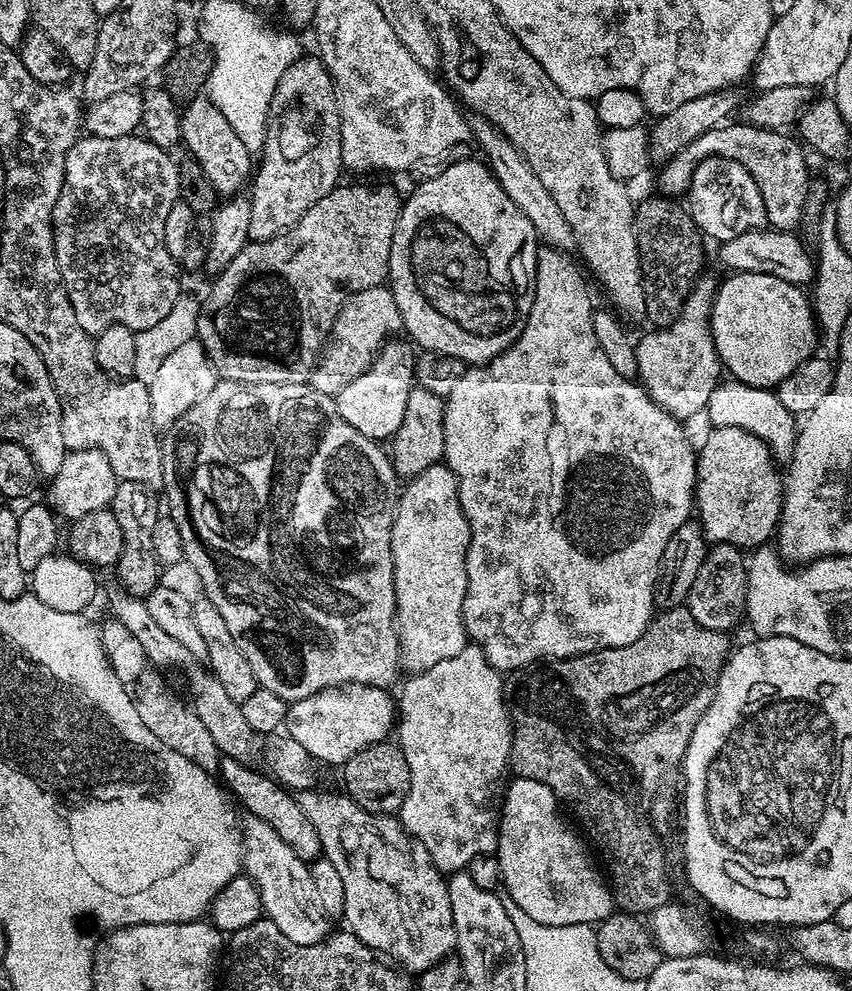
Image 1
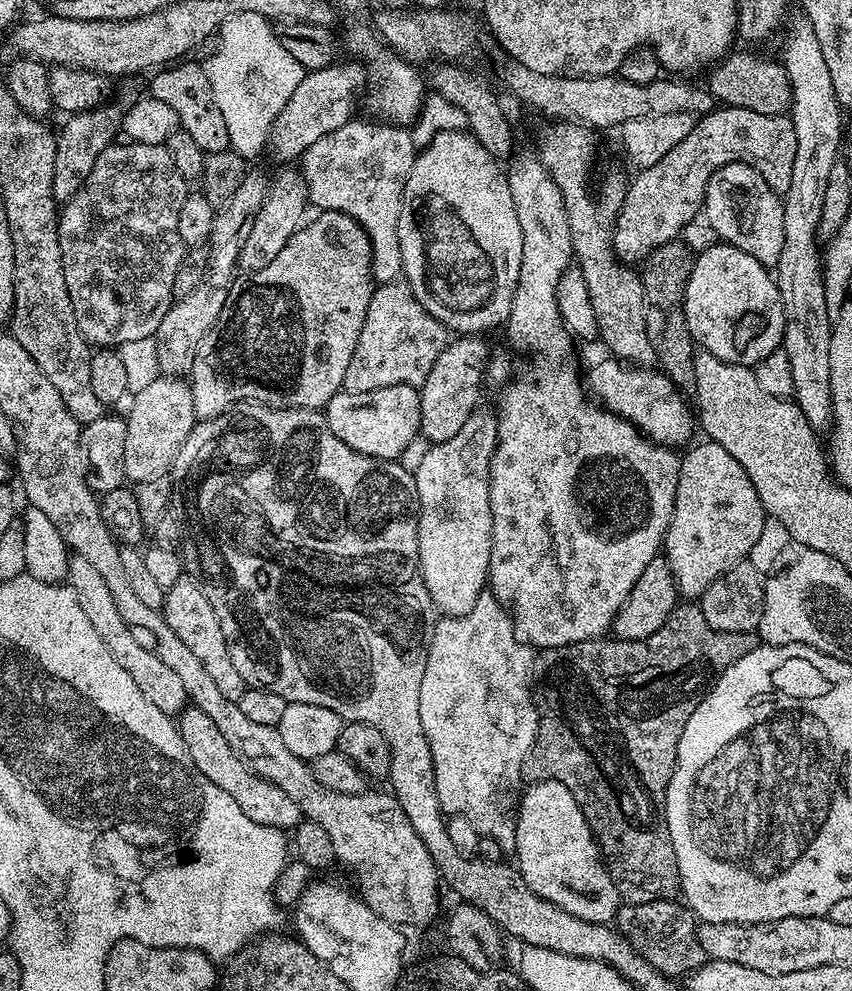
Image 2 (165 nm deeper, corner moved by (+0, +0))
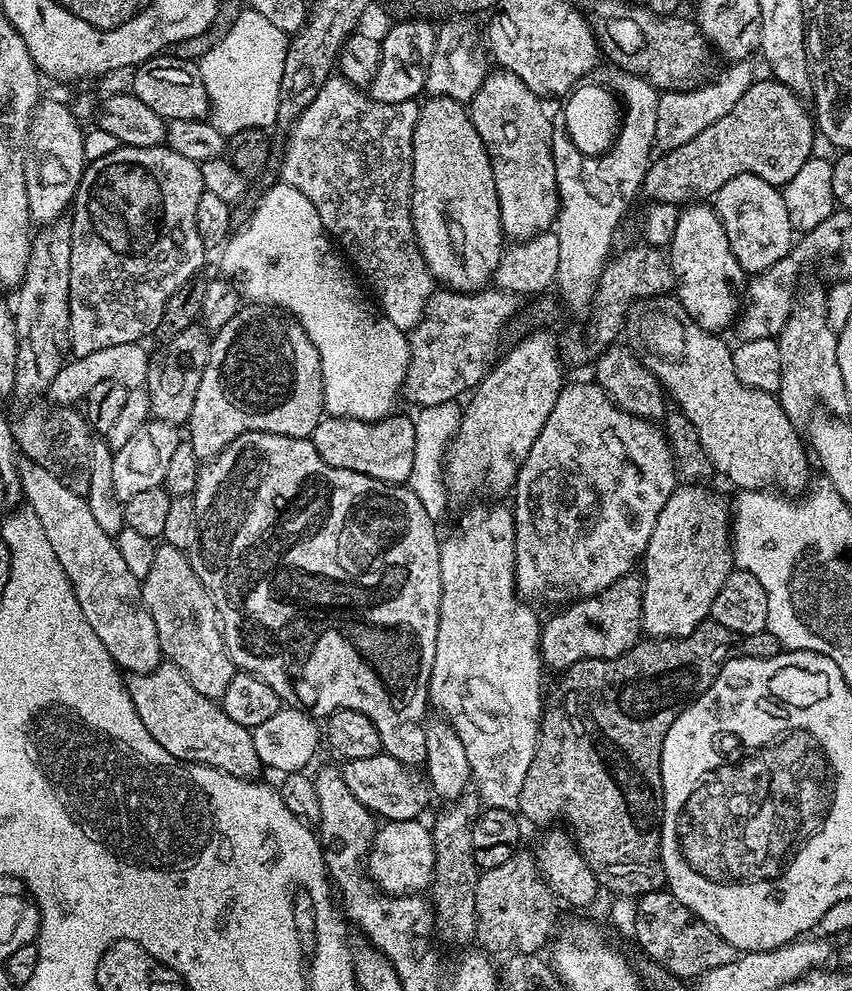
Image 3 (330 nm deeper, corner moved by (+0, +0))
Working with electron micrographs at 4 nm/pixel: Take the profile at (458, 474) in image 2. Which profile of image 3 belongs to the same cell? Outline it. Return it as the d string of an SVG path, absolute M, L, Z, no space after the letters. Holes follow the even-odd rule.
M548 330L529 331L527 336L516 343L518 344L505 356L503 353L489 367L484 379L471 393L472 401L463 405L456 437L448 443L448 455L444 457L444 482L453 497L474 495L483 486L487 476L490 491L513 491L522 462L526 462L530 446L534 446L534 438L542 434L542 426L546 426L546 418L550 418L550 410L554 410L554 402L558 402L558 394L566 383L564 372L560 369L562 352L558 347L558 340Z

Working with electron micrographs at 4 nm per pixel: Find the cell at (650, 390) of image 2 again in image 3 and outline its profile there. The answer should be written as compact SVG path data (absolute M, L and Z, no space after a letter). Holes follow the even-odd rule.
M595 382L589 384L565 383L558 394L558 402L554 402L554 410L550 410L550 418L546 418L546 426L542 426L542 434L534 438L534 446L530 446L530 454L526 462L522 462L520 473L516 475L514 485L514 519L516 521L516 591L528 602L544 600L551 592L568 598L583 598L593 596L596 592L606 590L618 578L629 575L632 568L648 549L650 534L656 525L662 506L670 498L670 494L678 487L678 477L674 470L674 458L670 454L668 439L664 437L663 427L657 426L651 420L643 420L623 412Z

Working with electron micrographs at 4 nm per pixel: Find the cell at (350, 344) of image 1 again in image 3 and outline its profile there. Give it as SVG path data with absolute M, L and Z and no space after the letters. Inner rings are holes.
M440 290L428 301L424 316L407 333L410 362L402 389L403 399L420 408L438 402L459 401L464 391L475 389L497 359L496 339L517 315L516 300L508 290L453 292Z

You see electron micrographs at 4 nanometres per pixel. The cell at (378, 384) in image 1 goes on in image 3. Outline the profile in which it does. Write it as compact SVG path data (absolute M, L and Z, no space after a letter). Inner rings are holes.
M393 414L381 420L351 420L341 416L325 415L314 426L311 434L312 444L322 454L322 462L342 470L354 470L370 478L378 478L387 484L407 485L410 470L414 470L414 419L411 415Z

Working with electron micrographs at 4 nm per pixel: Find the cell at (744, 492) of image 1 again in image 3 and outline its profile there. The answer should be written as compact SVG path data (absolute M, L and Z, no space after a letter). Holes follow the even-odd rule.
M681 483L670 494L670 498L666 502L666 506L662 506L662 510L656 519L654 530L650 534L650 542L648 549L645 550L642 557L642 568L644 564L644 572L642 571L642 579L644 581L644 589L642 590L642 628L649 637L652 638L674 638L675 636L685 636L695 630L698 625L709 619L712 611L712 603L714 598L718 598L718 590L722 590L722 582L726 582L726 578L734 571L734 561L732 558L732 525L730 523L730 504L723 500L718 493L712 488L704 488L703 483L685 484Z

